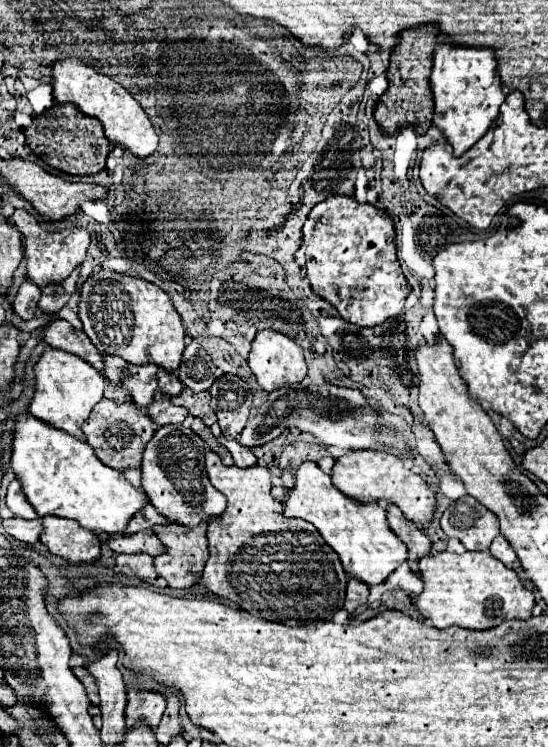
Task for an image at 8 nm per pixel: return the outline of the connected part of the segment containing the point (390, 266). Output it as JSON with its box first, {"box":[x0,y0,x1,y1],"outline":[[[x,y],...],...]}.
{"box":[303,196,411,326],"outline":[[[331,196],[311,210],[303,226],[303,242],[307,248],[305,270],[313,292],[333,304],[343,320],[357,326],[377,326],[383,324],[387,318],[403,312],[405,298],[409,296],[411,288],[397,262],[393,220],[383,210],[371,204],[359,204],[355,198],[349,196]]]}

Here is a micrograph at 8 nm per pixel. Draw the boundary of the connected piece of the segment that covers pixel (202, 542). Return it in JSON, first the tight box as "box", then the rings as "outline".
{"box":[153,522,209,588],"outline":[[[175,522],[155,526],[153,532],[163,542],[163,546],[167,546],[167,552],[159,554],[159,558],[155,558],[155,570],[159,576],[163,576],[167,580],[169,588],[189,588],[199,580],[199,576],[205,568],[205,562],[209,558],[205,528],[207,526],[195,526],[195,530],[187,530],[187,526],[175,526]]]}

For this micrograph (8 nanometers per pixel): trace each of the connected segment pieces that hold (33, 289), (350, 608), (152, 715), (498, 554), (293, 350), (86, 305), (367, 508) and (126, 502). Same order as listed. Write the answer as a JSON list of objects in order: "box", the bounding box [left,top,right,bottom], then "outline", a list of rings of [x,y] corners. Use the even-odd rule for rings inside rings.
[{"box":[13,278,41,320],"outline":[[[25,278],[23,284],[19,286],[19,292],[17,292],[15,300],[13,300],[13,310],[15,310],[23,320],[33,318],[35,312],[37,312],[39,296],[41,296],[39,286],[35,286],[29,278]]]},{"box":[345,578,369,614],"outline":[[[349,578],[347,584],[347,598],[345,598],[345,610],[349,614],[355,614],[359,606],[365,606],[369,598],[369,586],[363,586],[363,582],[355,582],[355,578]]]},{"box":[127,688,165,728],"outline":[[[129,688],[127,694],[127,728],[133,726],[137,720],[145,720],[151,728],[155,728],[165,712],[165,696],[153,690],[139,690]]]},{"box":[491,534,517,564],"outline":[[[499,534],[493,542],[491,542],[491,554],[497,558],[497,560],[501,560],[503,564],[511,564],[515,558],[517,558],[517,554],[515,554],[515,550],[511,548],[511,544]]]},{"box":[249,328,307,392],"outline":[[[271,328],[257,332],[251,344],[251,352],[249,352],[249,368],[257,376],[257,382],[265,392],[273,392],[277,388],[297,384],[307,376],[307,364],[303,358],[303,350],[297,346],[293,338],[277,330],[271,330]]]},{"box":[77,268,185,372],"outline":[[[99,268],[81,284],[79,296],[81,302],[77,308],[83,330],[99,354],[115,354],[133,364],[159,364],[169,372],[179,366],[185,348],[185,328],[173,302],[159,286],[109,268]]]},{"box":[283,462,407,584],"outline":[[[303,462],[297,468],[297,472],[295,472],[295,486],[287,492],[283,504],[285,504],[285,516],[289,516],[289,518],[303,518],[303,520],[311,522],[319,530],[323,540],[339,554],[345,572],[349,572],[351,576],[363,580],[365,584],[379,584],[379,582],[383,582],[401,562],[407,560],[405,544],[387,526],[385,508],[379,502],[357,502],[353,498],[343,496],[343,492],[339,492],[333,486],[331,476],[325,474],[315,462]]]},{"box":[11,408,145,534],"outline":[[[27,408],[15,416],[11,446],[11,468],[15,478],[21,482],[23,494],[39,516],[71,518],[87,530],[117,534],[127,528],[131,516],[145,504],[145,492],[133,488],[123,474],[105,466],[87,442],[51,424],[43,424]]]}]

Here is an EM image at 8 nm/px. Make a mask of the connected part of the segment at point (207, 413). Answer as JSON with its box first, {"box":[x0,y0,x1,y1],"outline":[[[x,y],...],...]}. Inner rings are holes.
{"box":[171,388,217,426],"outline":[[[183,388],[179,396],[171,398],[171,402],[177,406],[185,406],[189,414],[199,416],[207,426],[217,422],[215,410],[209,406],[209,392],[191,392],[189,388]]]}

